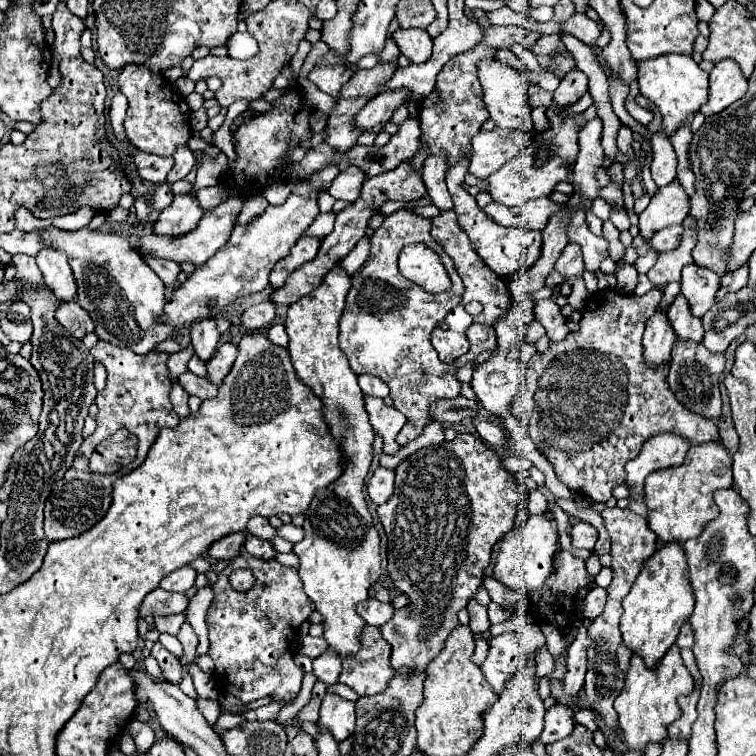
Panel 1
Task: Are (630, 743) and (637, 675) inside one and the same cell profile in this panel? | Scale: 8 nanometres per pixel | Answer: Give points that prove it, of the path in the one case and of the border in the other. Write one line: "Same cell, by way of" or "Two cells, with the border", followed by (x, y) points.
Same cell, by way of (635, 708)

